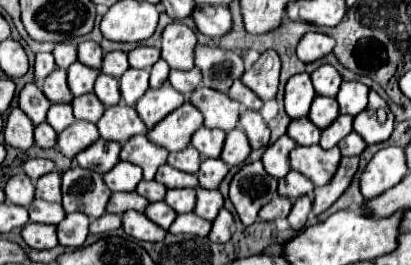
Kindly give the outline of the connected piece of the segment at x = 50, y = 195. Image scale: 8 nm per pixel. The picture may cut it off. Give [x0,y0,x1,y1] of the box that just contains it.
[35,173,61,203]

